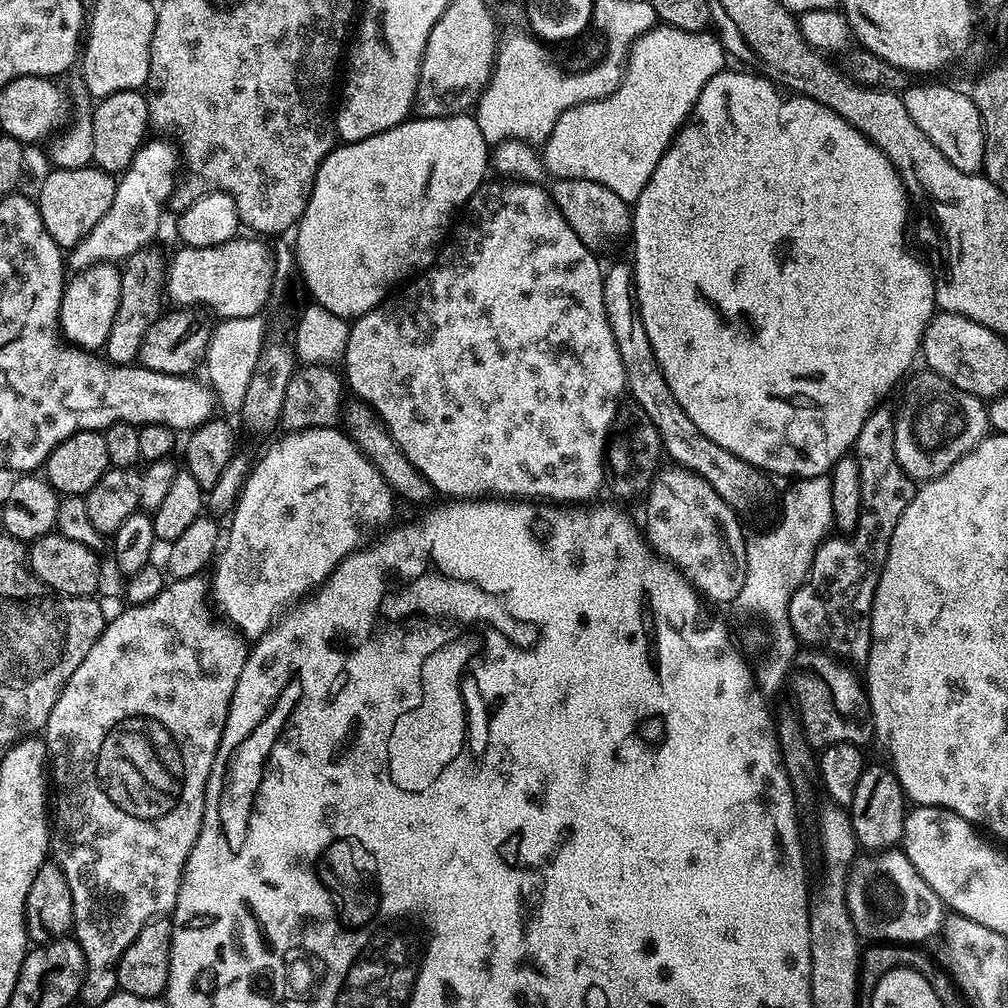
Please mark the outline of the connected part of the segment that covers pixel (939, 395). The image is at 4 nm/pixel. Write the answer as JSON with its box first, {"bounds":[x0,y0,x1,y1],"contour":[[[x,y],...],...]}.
{"bounds":[895,370,990,482],"contour":[[[924,370],[909,384],[904,405],[900,412],[898,408],[895,418],[896,460],[914,482],[933,480],[946,474],[958,458],[970,454],[970,450],[974,450],[974,446],[978,446],[990,432],[985,401],[958,390],[931,370]]]}

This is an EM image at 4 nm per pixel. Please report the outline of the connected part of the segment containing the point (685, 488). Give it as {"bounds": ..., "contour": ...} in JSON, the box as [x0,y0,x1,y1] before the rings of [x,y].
{"bounds":[642,466,746,605],"contour":[[[679,466],[667,467],[661,467],[655,473],[646,491],[648,501],[644,504],[644,520],[642,519],[646,539],[660,556],[671,561],[684,573],[705,601],[731,605],[739,597],[746,579],[746,533],[740,529],[737,509],[718,498],[710,482],[698,474]]]}

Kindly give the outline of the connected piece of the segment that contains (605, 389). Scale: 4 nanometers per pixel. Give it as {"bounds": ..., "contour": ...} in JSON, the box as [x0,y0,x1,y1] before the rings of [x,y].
{"bounds":[342,182,626,502],"contour":[[[491,182],[481,184],[479,190],[468,199],[468,203],[463,209],[458,223],[451,229],[450,239],[441,247],[431,268],[427,269],[423,274],[417,275],[415,279],[403,289],[405,292],[402,293],[397,300],[395,300],[395,298],[389,298],[376,308],[371,308],[365,316],[357,316],[351,321],[348,330],[348,341],[345,344],[345,350],[342,355],[342,363],[344,362],[342,376],[346,381],[347,387],[349,384],[349,386],[352,387],[353,394],[359,397],[357,399],[367,405],[368,408],[383,421],[385,427],[388,428],[389,434],[393,436],[394,442],[401,448],[402,454],[404,454],[406,458],[414,464],[417,470],[429,480],[433,489],[435,489],[439,495],[440,492],[444,495],[441,497],[492,498],[497,496],[500,498],[539,498],[544,502],[586,502],[584,500],[594,495],[595,492],[599,490],[600,486],[602,488],[602,485],[605,483],[605,451],[610,441],[608,427],[617,419],[618,401],[626,392],[622,358],[618,354],[618,346],[614,342],[614,334],[610,330],[610,322],[606,318],[606,306],[604,305],[605,269],[603,267],[600,268],[599,262],[596,261],[597,253],[593,251],[593,249],[585,246],[582,239],[574,234],[574,230],[570,228],[570,223],[566,222],[558,210],[558,206],[552,201],[551,195],[549,195],[545,189],[543,192],[543,190],[539,188],[541,187],[539,183],[506,183],[510,184],[491,184]]]}

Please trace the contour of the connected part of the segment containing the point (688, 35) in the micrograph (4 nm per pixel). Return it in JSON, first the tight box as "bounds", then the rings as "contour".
{"bounds":[542,24,726,202],"contour":[[[660,24],[642,34],[632,43],[628,52],[628,63],[624,66],[624,77],[620,80],[618,90],[601,100],[591,100],[574,106],[554,122],[550,138],[542,145],[543,171],[548,176],[560,179],[589,179],[614,190],[615,194],[626,201],[635,202],[646,190],[654,166],[666,154],[672,139],[680,127],[691,116],[702,86],[710,82],[719,72],[725,71],[726,53],[719,35],[711,31],[687,32]]]}

